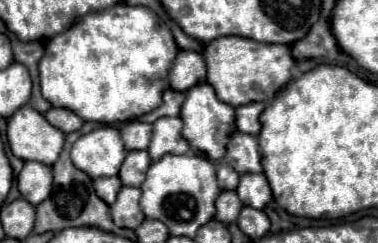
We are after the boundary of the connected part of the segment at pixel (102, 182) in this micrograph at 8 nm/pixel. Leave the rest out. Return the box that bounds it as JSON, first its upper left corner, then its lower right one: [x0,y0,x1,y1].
[95,177,121,205]

